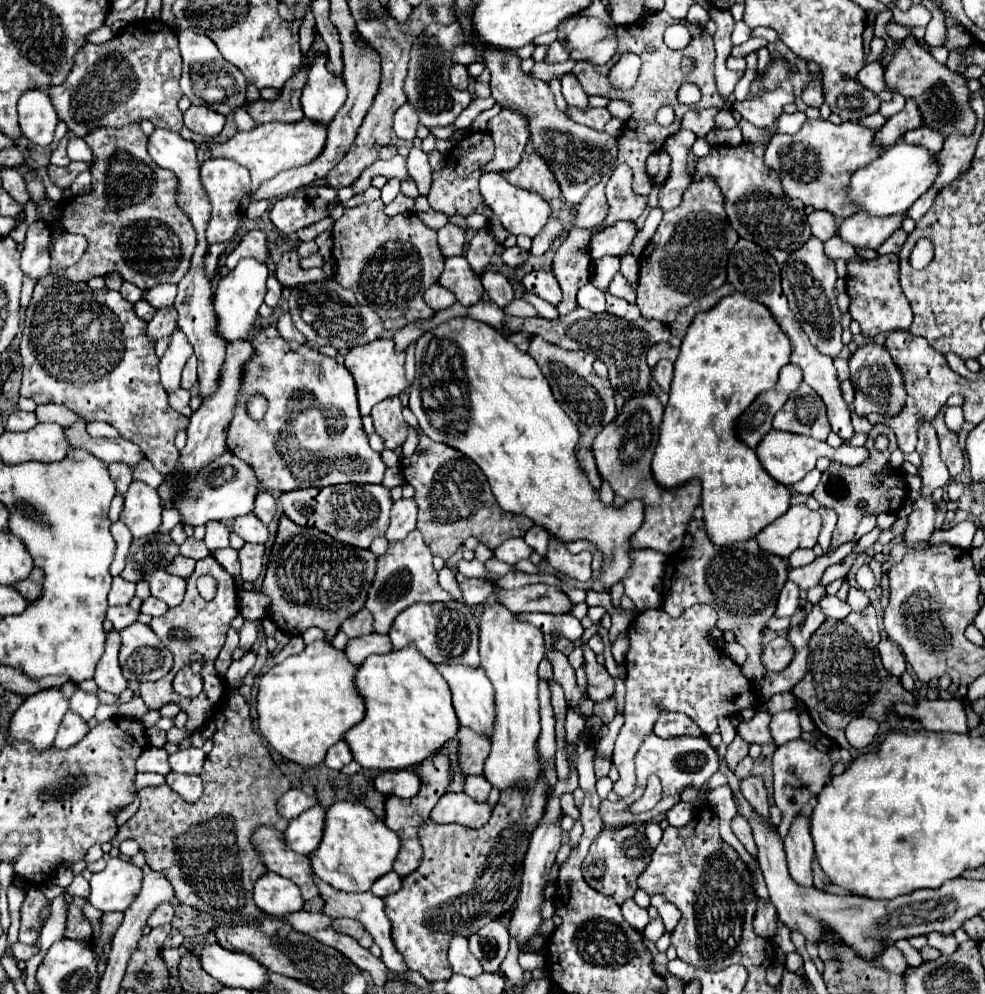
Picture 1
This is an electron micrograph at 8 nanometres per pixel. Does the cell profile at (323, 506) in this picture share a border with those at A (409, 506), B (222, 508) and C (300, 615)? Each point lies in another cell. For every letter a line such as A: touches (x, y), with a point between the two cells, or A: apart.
A: touches (389, 518)
B: apart
C: touches (325, 532)

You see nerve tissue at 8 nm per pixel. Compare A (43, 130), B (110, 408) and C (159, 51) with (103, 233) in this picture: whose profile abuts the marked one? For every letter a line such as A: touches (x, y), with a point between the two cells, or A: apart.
A: apart
B: touches (80, 256)
C: touches (111, 126)

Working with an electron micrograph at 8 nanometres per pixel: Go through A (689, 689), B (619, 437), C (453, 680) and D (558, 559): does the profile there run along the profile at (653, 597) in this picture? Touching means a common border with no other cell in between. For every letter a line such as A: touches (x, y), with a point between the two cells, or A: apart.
A: touches (648, 608)
B: touches (650, 549)
C: apart
D: apart

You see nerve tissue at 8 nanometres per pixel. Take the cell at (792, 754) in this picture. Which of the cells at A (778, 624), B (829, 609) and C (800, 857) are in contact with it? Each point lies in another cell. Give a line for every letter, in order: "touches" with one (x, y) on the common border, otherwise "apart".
A: apart
B: apart
C: touches (790, 826)

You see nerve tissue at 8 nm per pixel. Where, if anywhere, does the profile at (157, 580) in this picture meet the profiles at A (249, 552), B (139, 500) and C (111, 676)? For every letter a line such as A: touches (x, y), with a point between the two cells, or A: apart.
A: apart
B: touches (145, 535)
C: apart

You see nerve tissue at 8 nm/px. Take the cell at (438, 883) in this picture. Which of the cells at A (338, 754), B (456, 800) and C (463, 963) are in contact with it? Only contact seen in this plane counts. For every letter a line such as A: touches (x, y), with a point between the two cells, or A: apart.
A: apart
B: touches (462, 825)
C: touches (448, 948)

